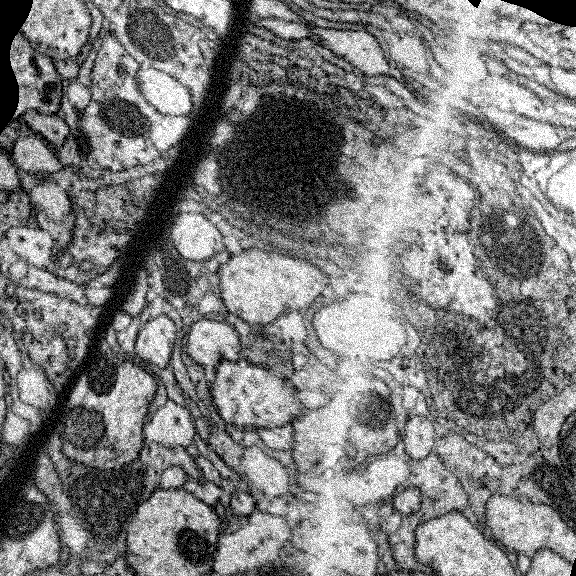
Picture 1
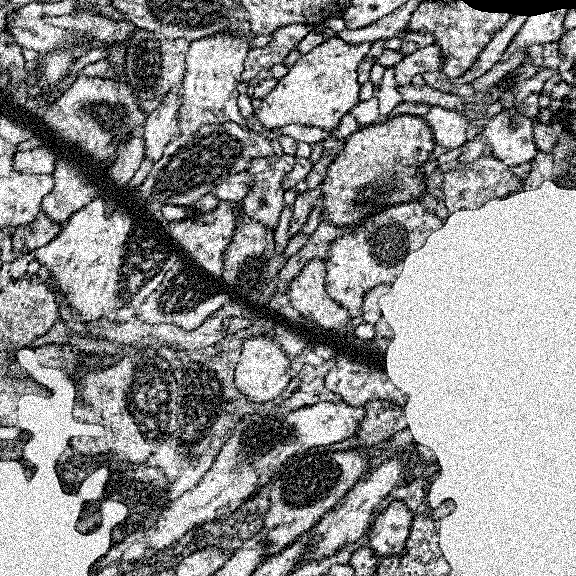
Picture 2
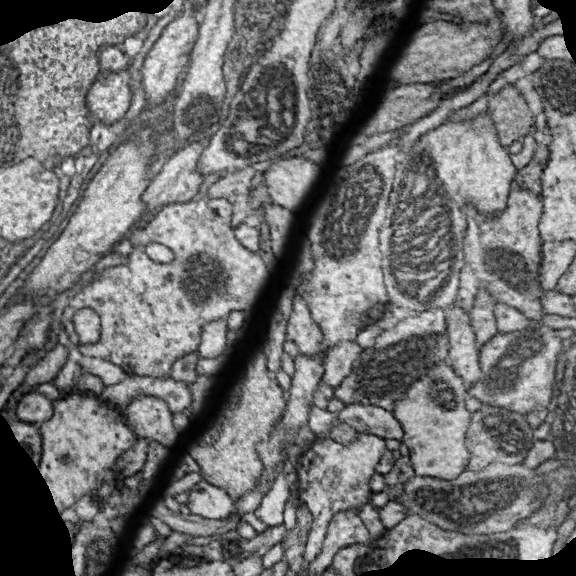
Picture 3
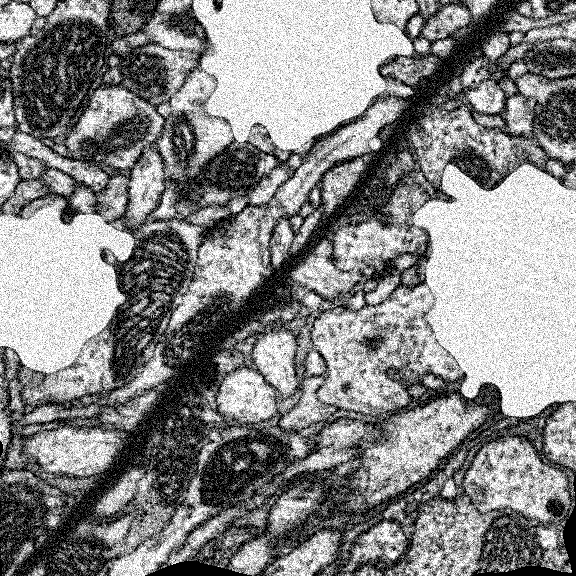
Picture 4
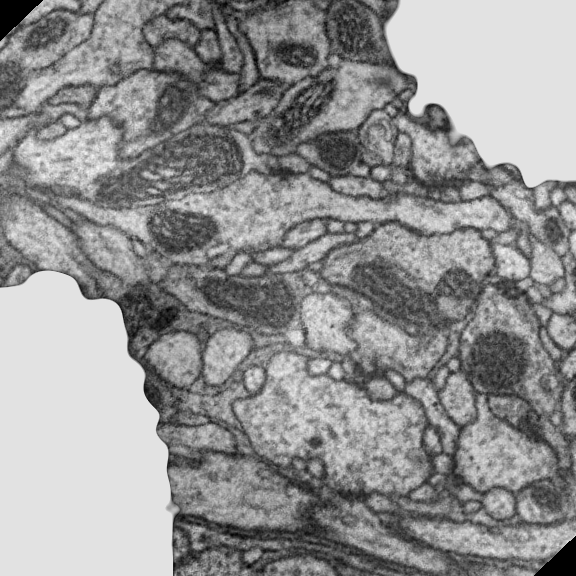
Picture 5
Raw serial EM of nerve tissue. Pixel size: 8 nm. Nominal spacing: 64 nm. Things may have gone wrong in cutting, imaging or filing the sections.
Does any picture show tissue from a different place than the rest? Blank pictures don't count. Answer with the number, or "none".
1

